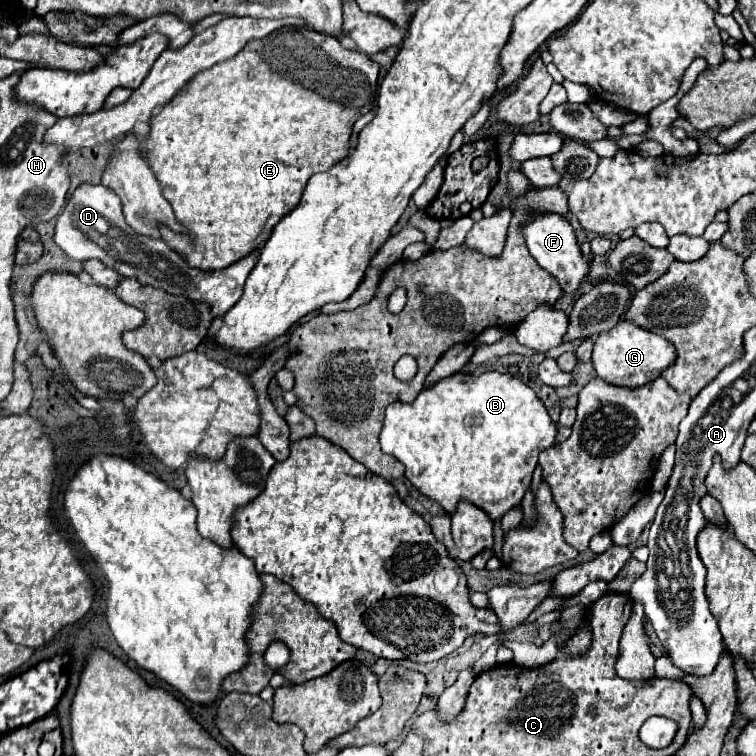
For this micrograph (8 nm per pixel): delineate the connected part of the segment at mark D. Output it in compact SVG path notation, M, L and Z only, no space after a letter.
M82 184L74 190L62 214L58 216L54 240L74 260L86 262L90 258L96 258L106 266L114 268L124 278L136 278L144 286L152 286L174 296L186 296L190 300L208 302L212 304L216 318L222 318L240 300L244 282L260 254L260 252L250 254L242 258L242 262L236 262L234 266L230 266L228 270L204 274L202 270L188 266L188 262L182 256L178 256L172 248L168 248L164 240L152 240L152 238L134 234L134 230L126 226L120 198L102 184L98 186Z

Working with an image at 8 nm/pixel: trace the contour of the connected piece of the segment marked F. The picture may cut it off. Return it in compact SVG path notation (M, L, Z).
M542 214L542 216L534 216L524 226L522 232L524 232L524 238L526 238L532 258L538 262L538 266L542 270L546 270L548 274L552 274L556 278L562 292L574 294L576 290L580 290L584 278L590 272L590 260L582 256L574 228L570 226L570 222L566 218L558 218L558 214Z

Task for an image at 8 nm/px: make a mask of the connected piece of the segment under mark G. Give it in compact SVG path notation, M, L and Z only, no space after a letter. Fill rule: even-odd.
M628 320L618 322L618 326L614 326L610 332L600 334L594 342L594 354L592 354L594 370L604 382L614 384L614 386L640 388L660 378L662 370L666 370L674 362L676 362L676 350L670 342L666 342L658 334L650 334L648 330L634 326Z

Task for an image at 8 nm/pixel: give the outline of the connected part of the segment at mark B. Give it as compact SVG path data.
M486 372L482 376L452 374L432 388L422 390L412 404L390 404L380 432L380 446L386 454L394 454L404 464L404 476L412 486L438 502L444 512L454 514L460 500L466 500L482 508L488 518L496 522L508 510L522 504L538 464L538 454L556 444L556 432L558 426L552 422L542 400L516 376L502 372Z

